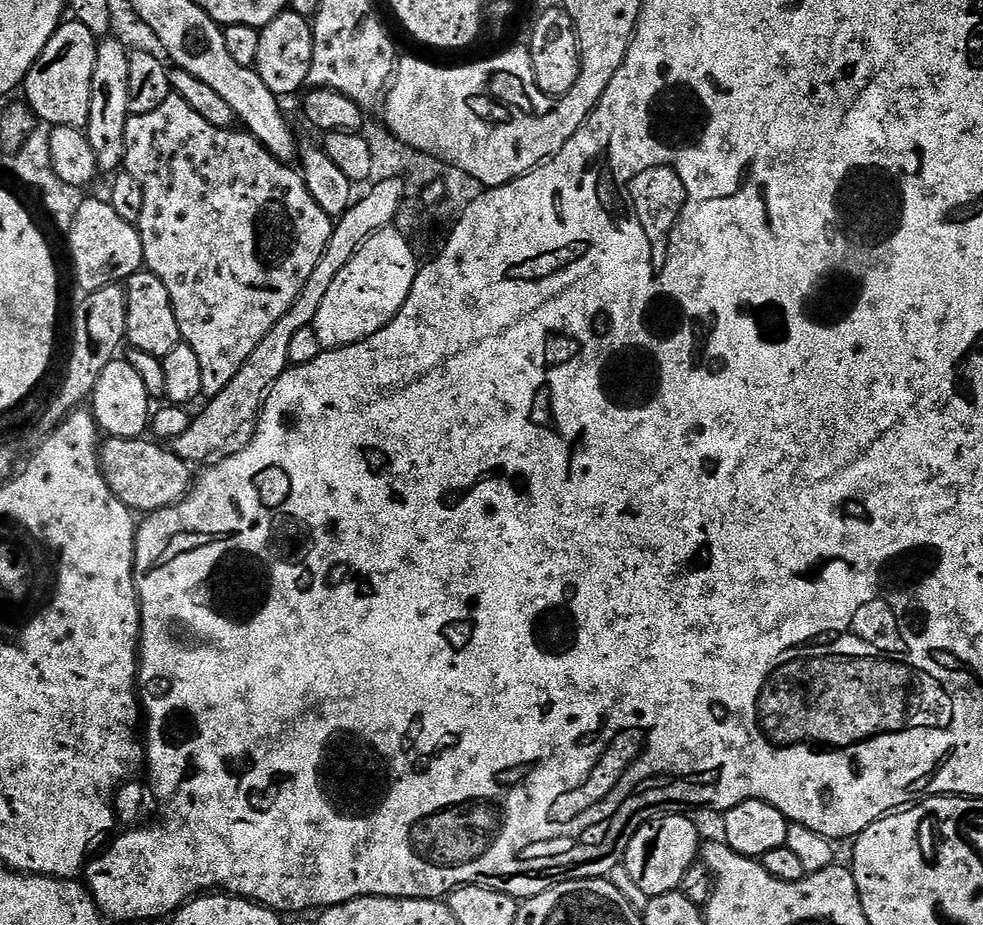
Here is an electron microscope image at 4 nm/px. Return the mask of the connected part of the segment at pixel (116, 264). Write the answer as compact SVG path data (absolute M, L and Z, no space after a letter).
M86 198L78 206L74 226L66 230L68 252L72 255L72 272L81 293L97 292L111 284L123 285L134 273L144 268L142 238L137 225L126 222L114 211L107 199Z

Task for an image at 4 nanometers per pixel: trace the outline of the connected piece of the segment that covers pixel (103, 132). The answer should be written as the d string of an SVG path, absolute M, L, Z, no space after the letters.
M104 38L96 45L94 82L90 82L90 118L86 135L96 155L96 167L101 173L115 174L121 171L126 146L126 122L128 121L128 91L130 90L130 55L120 40Z

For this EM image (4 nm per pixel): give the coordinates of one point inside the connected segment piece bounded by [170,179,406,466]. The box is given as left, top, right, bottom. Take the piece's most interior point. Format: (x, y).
(239, 406)

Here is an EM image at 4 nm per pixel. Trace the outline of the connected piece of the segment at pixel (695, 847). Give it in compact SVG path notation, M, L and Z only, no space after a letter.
M661 814L640 827L622 861L635 885L647 897L677 891L686 870L697 863L702 852L702 839L695 822L688 816L668 815L672 814Z

